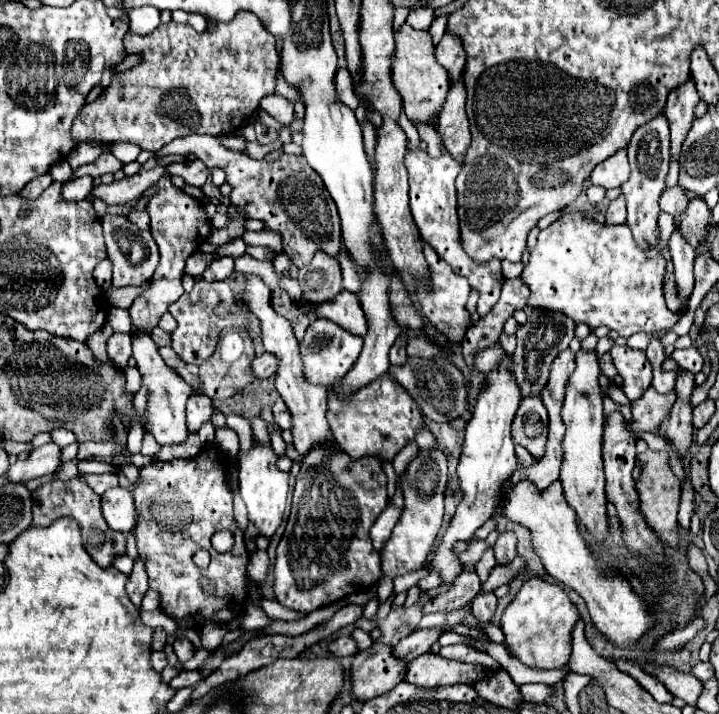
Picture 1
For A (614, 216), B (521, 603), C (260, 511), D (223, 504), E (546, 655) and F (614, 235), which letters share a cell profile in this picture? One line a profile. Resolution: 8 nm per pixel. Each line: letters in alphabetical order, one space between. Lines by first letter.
A
B E
C
D
F

